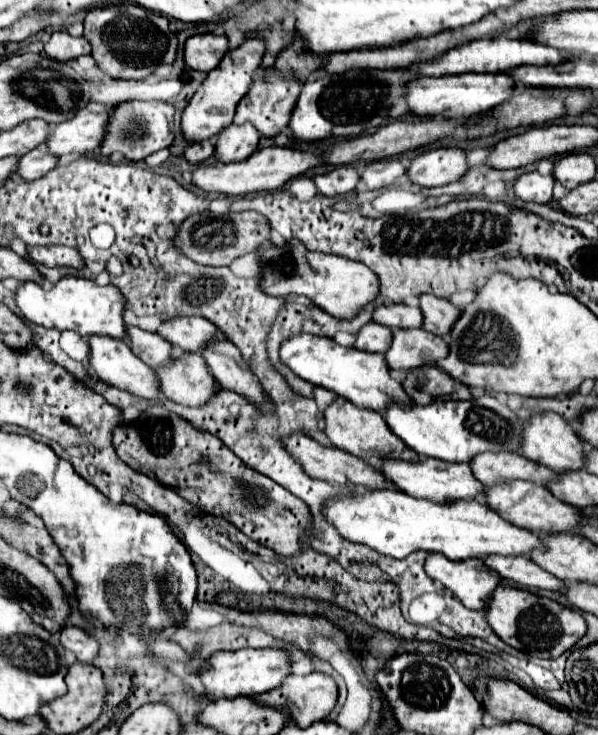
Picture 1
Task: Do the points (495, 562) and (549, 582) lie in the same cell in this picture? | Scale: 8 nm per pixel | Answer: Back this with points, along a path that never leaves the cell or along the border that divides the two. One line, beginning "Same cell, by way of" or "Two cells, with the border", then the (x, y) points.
Same cell, by way of (508, 573)

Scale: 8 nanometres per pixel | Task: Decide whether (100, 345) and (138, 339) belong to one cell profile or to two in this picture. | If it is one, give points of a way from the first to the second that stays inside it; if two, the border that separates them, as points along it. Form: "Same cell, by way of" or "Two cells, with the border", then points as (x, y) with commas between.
Two cells, with the border (126, 340), (129, 344), (130, 350), (135, 355), (137, 355), (137, 357), (140, 357), (143, 363), (146, 363), (151, 369), (155, 370)

